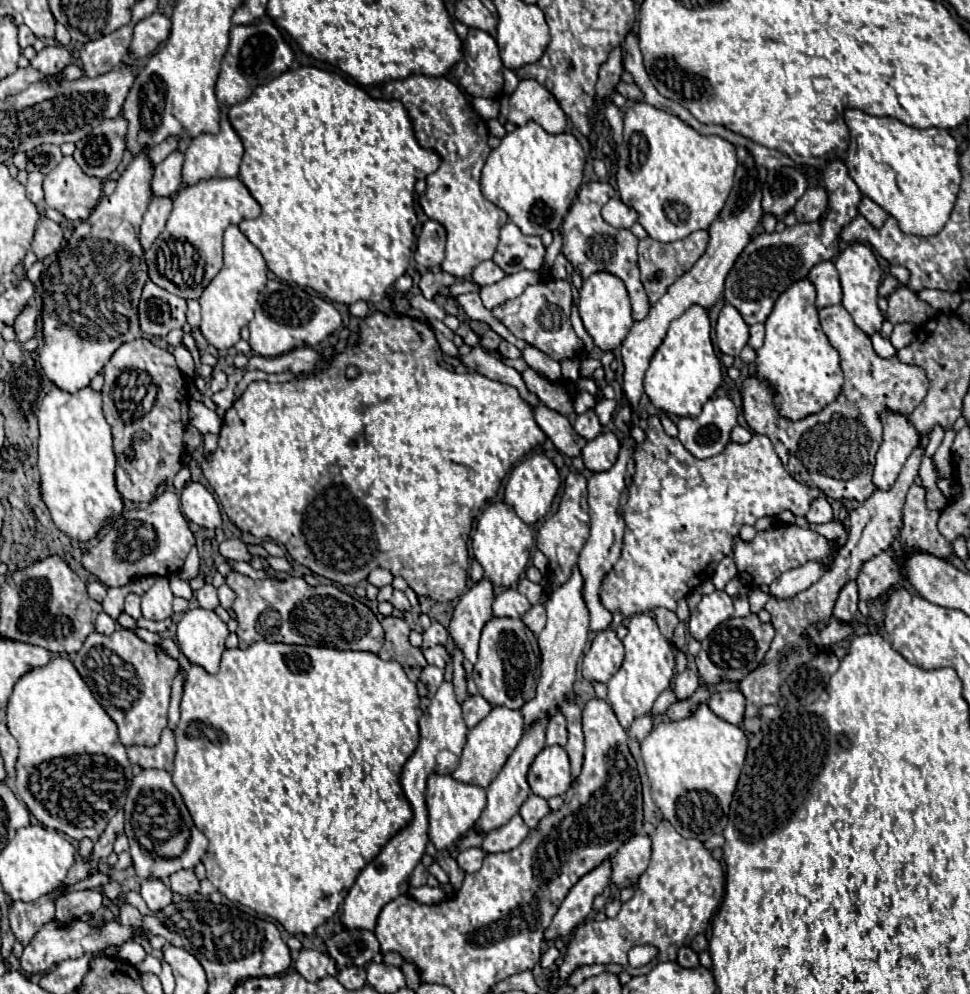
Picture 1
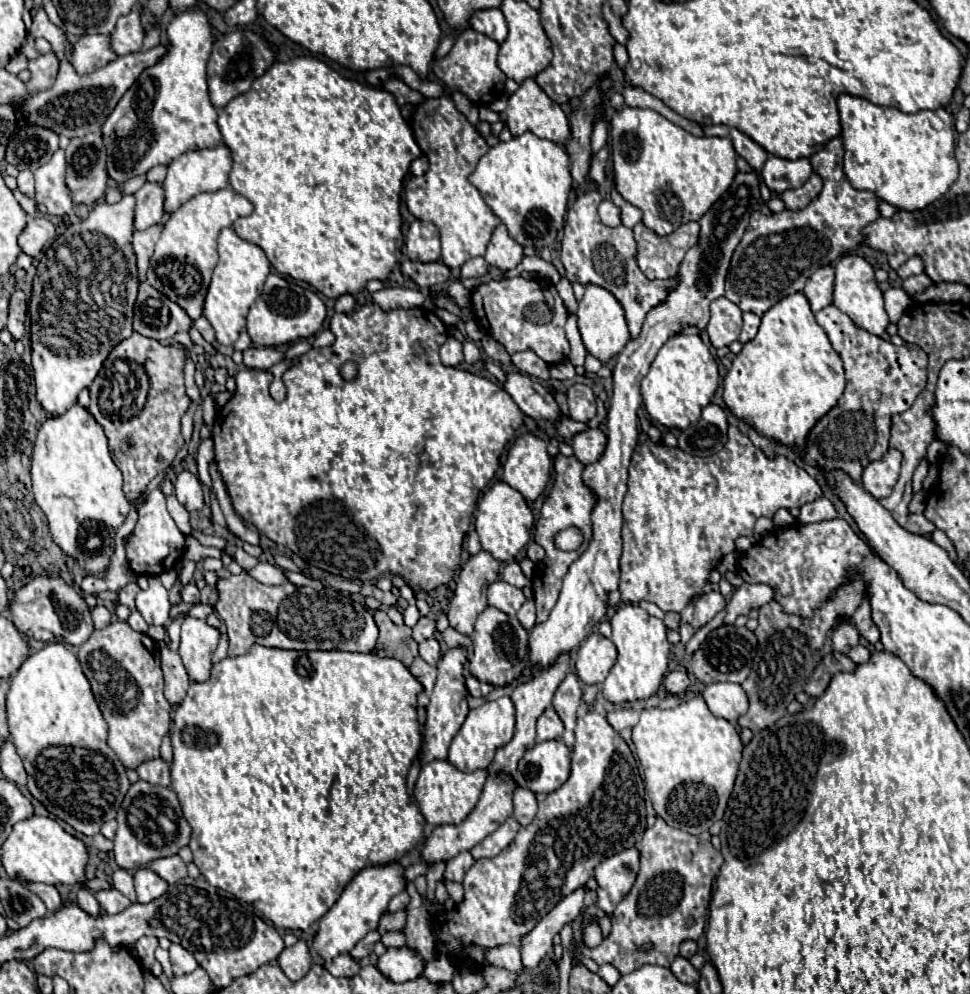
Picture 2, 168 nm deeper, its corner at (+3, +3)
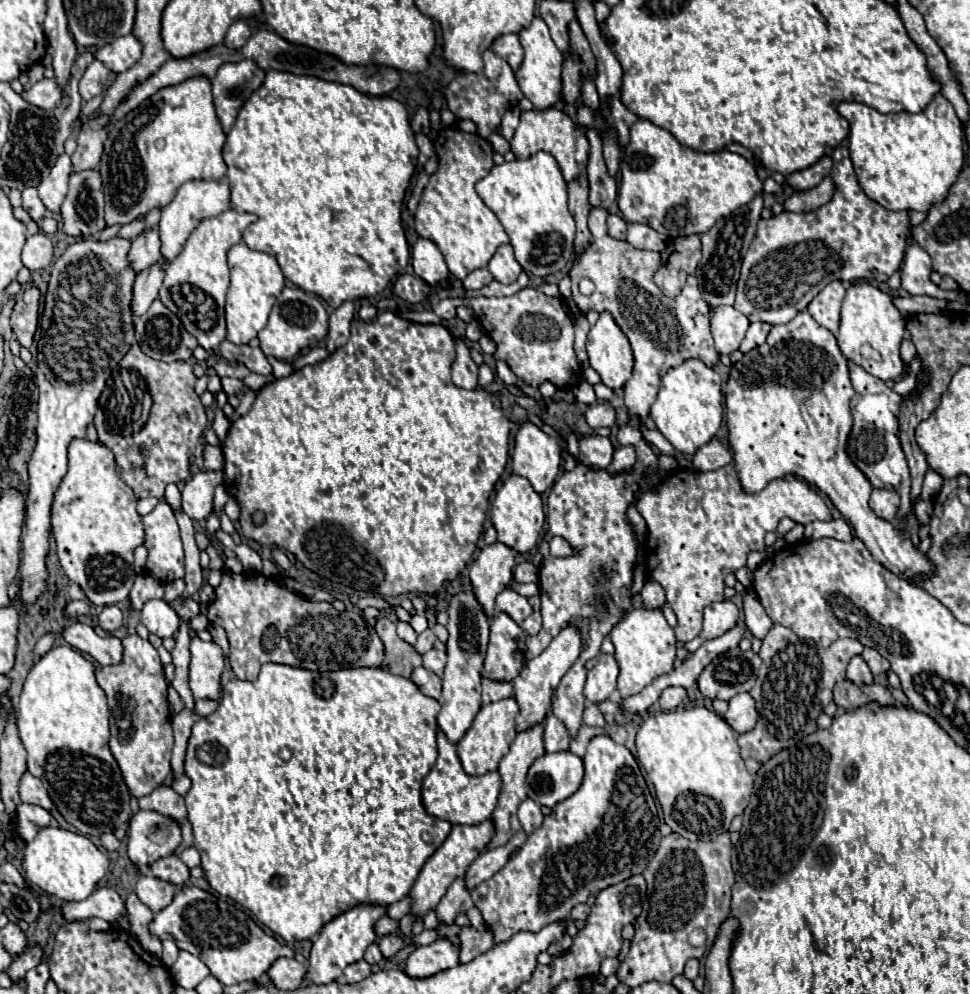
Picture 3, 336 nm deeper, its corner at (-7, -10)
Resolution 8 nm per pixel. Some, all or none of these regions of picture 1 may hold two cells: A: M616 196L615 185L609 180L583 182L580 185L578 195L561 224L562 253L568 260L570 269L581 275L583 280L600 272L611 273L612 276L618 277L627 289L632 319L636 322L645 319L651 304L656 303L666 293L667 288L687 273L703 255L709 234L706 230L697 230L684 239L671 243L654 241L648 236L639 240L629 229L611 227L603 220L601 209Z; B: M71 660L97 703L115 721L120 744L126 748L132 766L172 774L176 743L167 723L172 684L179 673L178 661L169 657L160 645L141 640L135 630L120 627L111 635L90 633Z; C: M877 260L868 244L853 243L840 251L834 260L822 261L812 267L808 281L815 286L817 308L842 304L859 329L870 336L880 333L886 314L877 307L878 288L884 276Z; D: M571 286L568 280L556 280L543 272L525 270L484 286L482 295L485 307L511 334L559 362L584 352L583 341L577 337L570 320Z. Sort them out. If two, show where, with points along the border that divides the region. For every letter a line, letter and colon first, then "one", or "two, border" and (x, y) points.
A: two, border (639, 240), (637, 244), (637, 265), (640, 283), (646, 291), (650, 304)
B: two, border (167, 727), (161, 732), (159, 740), (153, 746), (134, 745), (126, 748)
C: two, border (834, 260), (834, 267), (839, 275), (841, 287), (841, 303)
D: two, border (547, 277), (535, 284), (529, 284), (518, 295), (495, 305), (490, 310)

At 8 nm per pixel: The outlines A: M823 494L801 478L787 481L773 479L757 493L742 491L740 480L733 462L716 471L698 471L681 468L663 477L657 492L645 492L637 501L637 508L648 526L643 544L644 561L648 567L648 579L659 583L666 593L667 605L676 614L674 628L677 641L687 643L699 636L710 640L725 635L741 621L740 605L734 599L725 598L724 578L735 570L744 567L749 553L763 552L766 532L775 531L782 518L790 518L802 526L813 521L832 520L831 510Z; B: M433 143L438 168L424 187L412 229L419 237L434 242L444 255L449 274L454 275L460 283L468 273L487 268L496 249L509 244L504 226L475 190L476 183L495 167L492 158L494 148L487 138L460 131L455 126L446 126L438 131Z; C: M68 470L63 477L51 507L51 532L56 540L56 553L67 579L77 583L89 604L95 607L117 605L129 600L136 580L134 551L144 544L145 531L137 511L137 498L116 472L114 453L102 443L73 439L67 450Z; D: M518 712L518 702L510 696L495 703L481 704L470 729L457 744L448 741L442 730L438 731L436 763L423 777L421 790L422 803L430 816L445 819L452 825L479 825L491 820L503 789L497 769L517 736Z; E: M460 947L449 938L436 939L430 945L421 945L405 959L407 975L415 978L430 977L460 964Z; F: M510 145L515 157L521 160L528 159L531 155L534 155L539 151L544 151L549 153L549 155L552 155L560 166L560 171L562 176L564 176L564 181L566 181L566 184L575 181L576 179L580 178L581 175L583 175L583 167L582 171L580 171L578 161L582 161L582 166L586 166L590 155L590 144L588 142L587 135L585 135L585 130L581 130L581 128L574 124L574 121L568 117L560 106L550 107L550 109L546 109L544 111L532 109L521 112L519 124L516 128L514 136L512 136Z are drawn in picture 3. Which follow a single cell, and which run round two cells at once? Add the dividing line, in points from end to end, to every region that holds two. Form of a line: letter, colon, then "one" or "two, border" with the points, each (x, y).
A: two, border (725, 598), (711, 602), (702, 611), (699, 635)
B: one
C: one
D: two, border (456, 744), (457, 757), (467, 774), (478, 775), (489, 770), (496, 771)
E: one
F: one

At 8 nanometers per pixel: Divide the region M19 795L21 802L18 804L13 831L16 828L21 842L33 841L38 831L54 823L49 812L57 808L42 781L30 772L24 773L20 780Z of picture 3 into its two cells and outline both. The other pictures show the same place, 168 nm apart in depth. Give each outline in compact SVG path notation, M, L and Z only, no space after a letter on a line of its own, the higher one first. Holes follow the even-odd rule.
M30 772L24 773L20 780L19 795L21 802L39 805L43 809L47 809L48 812L57 809L42 781L34 777Z
M26 802L18 804L16 820L13 825L13 831L18 831L18 839L21 842L33 841L38 831L49 827L54 823L53 816L47 809L39 805L33 805Z

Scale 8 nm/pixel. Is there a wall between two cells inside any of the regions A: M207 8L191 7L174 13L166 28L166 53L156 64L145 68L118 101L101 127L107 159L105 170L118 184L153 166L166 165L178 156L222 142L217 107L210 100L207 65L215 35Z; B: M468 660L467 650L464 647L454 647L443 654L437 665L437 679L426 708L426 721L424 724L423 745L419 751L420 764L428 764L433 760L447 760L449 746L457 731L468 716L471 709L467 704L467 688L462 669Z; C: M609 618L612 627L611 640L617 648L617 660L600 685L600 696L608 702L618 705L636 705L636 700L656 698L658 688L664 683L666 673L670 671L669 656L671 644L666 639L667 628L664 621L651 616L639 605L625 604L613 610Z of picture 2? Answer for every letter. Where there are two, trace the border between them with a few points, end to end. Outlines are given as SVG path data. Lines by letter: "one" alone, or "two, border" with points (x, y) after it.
A: one
B: one
C: one

